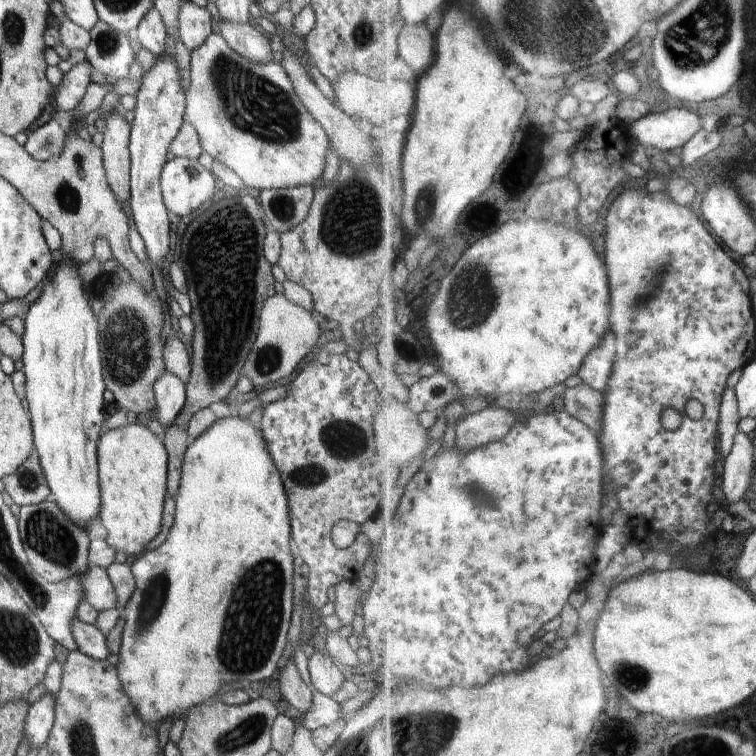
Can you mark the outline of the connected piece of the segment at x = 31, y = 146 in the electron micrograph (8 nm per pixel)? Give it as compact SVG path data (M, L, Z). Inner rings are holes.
M53 118L34 132L28 133L27 142L23 147L34 160L47 161L62 154L66 137L66 128Z

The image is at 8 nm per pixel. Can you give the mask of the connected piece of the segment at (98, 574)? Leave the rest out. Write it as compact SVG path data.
M88 565L78 578L78 584L80 582L82 582L82 588L84 588L84 600L92 608L96 608L98 612L116 608L118 598L116 598L116 592L112 588L106 569L100 568L100 566Z

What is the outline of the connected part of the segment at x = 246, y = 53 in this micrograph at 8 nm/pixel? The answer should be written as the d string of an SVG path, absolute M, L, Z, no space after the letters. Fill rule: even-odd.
M224 22L220 32L228 46L242 58L256 64L270 64L274 60L269 40L250 23Z

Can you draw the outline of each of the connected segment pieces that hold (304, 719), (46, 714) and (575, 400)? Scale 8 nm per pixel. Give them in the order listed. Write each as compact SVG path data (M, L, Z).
M316 690L313 691L312 708L299 715L300 718L298 717L296 720L300 720L300 726L310 732L316 728L322 728L322 726L338 730L345 720L340 713L340 704Z
M44 694L38 702L30 705L22 734L22 738L29 742L29 752L46 744L55 721L55 706L55 698L50 694Z
M587 383L569 388L564 395L566 411L587 423L598 435L602 433L605 418L605 394Z

